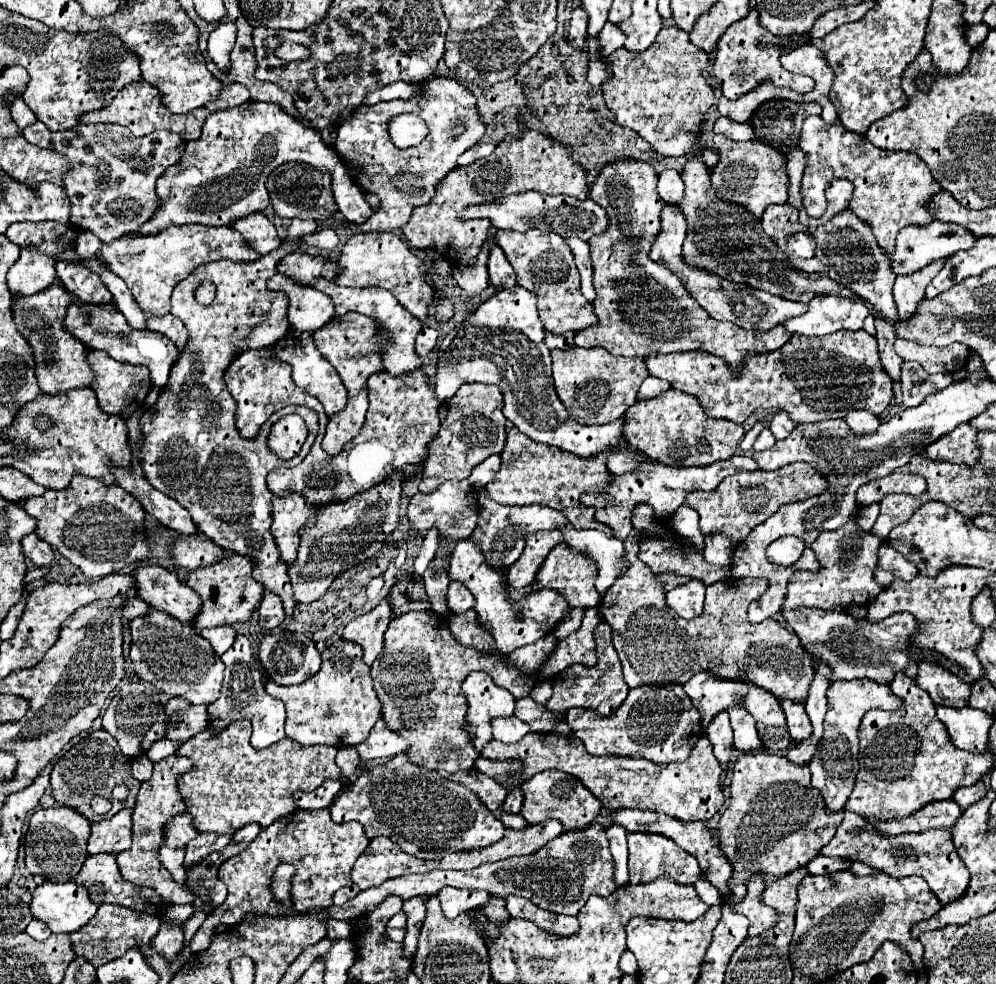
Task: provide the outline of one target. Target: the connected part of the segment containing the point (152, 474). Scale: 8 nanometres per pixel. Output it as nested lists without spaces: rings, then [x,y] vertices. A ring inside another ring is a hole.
[[[293,219],[287,227],[287,237],[277,247],[277,251],[261,255],[261,261],[253,261],[253,265],[215,261],[209,265],[201,265],[197,273],[191,273],[177,283],[171,297],[171,313],[179,317],[187,327],[189,341],[185,343],[185,349],[179,351],[169,381],[161,389],[157,403],[147,407],[141,417],[141,429],[145,433],[145,443],[141,449],[145,477],[155,489],[177,499],[189,511],[201,533],[217,541],[221,547],[257,561],[253,577],[269,591],[277,593],[283,601],[283,631],[287,629],[287,623],[297,603],[293,601],[287,565],[279,561],[277,547],[269,533],[273,493],[267,489],[265,477],[269,475],[269,471],[283,465],[295,467],[297,461],[301,461],[301,457],[309,453],[319,429],[317,413],[303,413],[309,437],[299,457],[283,461],[267,449],[267,431],[277,419],[267,419],[261,425],[257,437],[245,439],[237,433],[235,411],[227,411],[227,407],[217,407],[217,397],[205,397],[205,383],[215,389],[221,387],[223,357],[225,363],[229,363],[235,351],[273,345],[287,333],[287,297],[285,293],[269,291],[267,279],[277,273],[277,263],[293,251],[301,237],[305,233],[313,233],[315,229],[317,223],[313,219]],[[201,281],[211,281],[217,287],[217,295],[207,307],[195,301],[195,291]]]

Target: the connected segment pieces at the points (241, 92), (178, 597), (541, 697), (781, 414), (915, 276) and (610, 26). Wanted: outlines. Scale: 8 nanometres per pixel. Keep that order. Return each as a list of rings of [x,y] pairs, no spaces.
[[[225,85],[217,97],[217,109],[231,109],[245,101],[249,101],[249,91],[245,85]]]
[[[139,565],[131,571],[137,595],[155,609],[167,611],[179,621],[191,623],[201,609],[199,595],[179,577],[159,565]]]
[[[549,681],[537,683],[537,685],[533,687],[533,691],[531,691],[531,697],[533,697],[537,703],[545,705],[545,703],[549,701],[549,697],[551,697],[551,683],[549,683]]]
[[[777,411],[777,413],[773,413],[773,417],[769,421],[769,429],[775,435],[775,439],[785,439],[795,429],[795,425],[785,411]]]
[[[933,261],[929,263],[929,267],[919,269],[917,273],[897,275],[893,295],[895,295],[895,303],[901,319],[909,319],[915,313],[917,303],[925,297],[927,283],[943,269],[943,265],[945,261]]]
[[[605,23],[605,27],[599,33],[599,45],[601,45],[601,53],[603,55],[611,55],[615,49],[619,49],[625,43],[625,33],[621,33],[621,29],[617,29],[615,23]]]

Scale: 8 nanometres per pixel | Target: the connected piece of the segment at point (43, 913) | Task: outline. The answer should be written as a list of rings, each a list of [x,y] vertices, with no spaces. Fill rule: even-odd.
[[[43,881],[33,891],[31,913],[35,919],[49,925],[53,933],[73,933],[85,925],[97,911],[89,893],[81,885]]]

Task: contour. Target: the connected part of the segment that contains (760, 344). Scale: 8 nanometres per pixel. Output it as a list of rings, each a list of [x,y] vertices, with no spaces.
[[[617,161],[613,165],[607,165],[597,181],[591,187],[591,199],[597,201],[601,207],[605,207],[609,217],[609,229],[603,235],[595,235],[589,239],[591,247],[591,261],[593,261],[593,287],[597,291],[597,299],[593,301],[595,315],[599,317],[599,323],[583,329],[575,335],[577,347],[593,347],[599,345],[607,349],[611,355],[623,355],[623,357],[649,357],[647,353],[673,353],[673,351],[709,351],[733,365],[737,369],[745,357],[745,353],[765,353],[779,349],[789,341],[789,333],[777,325],[765,333],[753,331],[753,329],[741,329],[733,323],[713,321],[701,305],[687,293],[683,283],[673,275],[667,267],[651,261],[647,257],[649,247],[659,231],[659,213],[665,205],[663,199],[657,193],[657,173],[647,163],[637,161]]]

